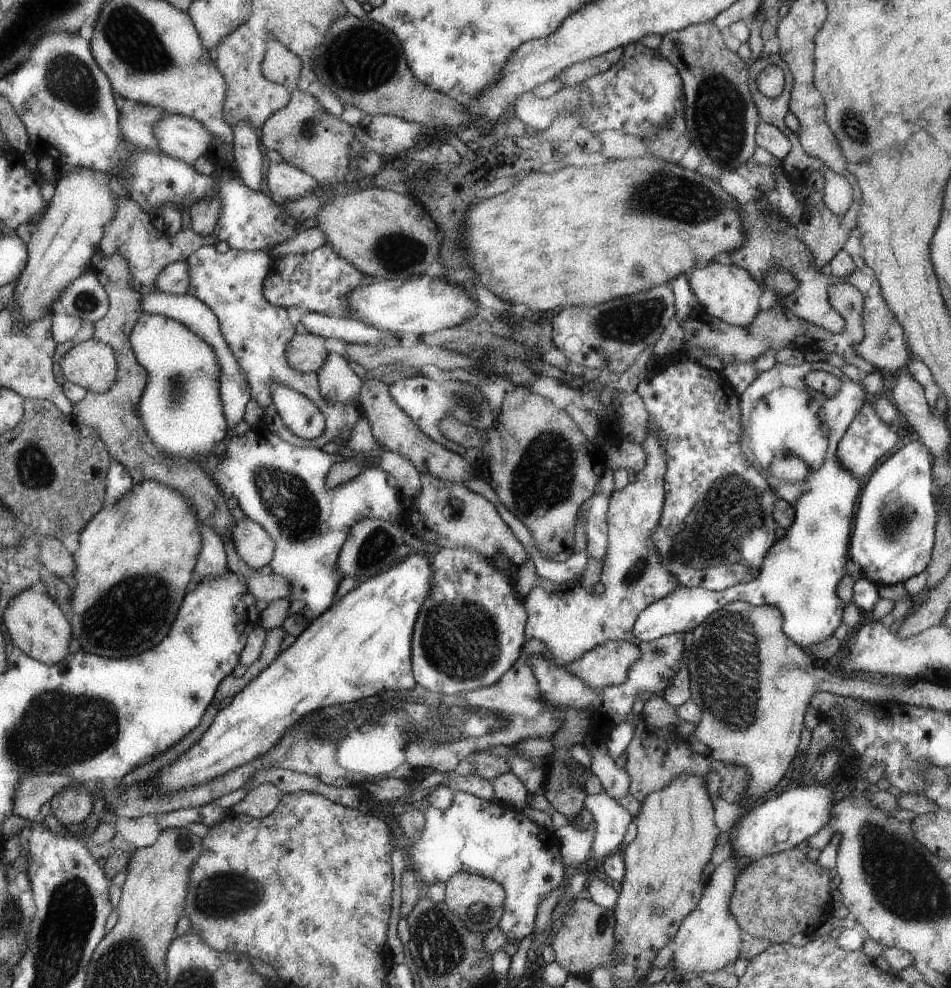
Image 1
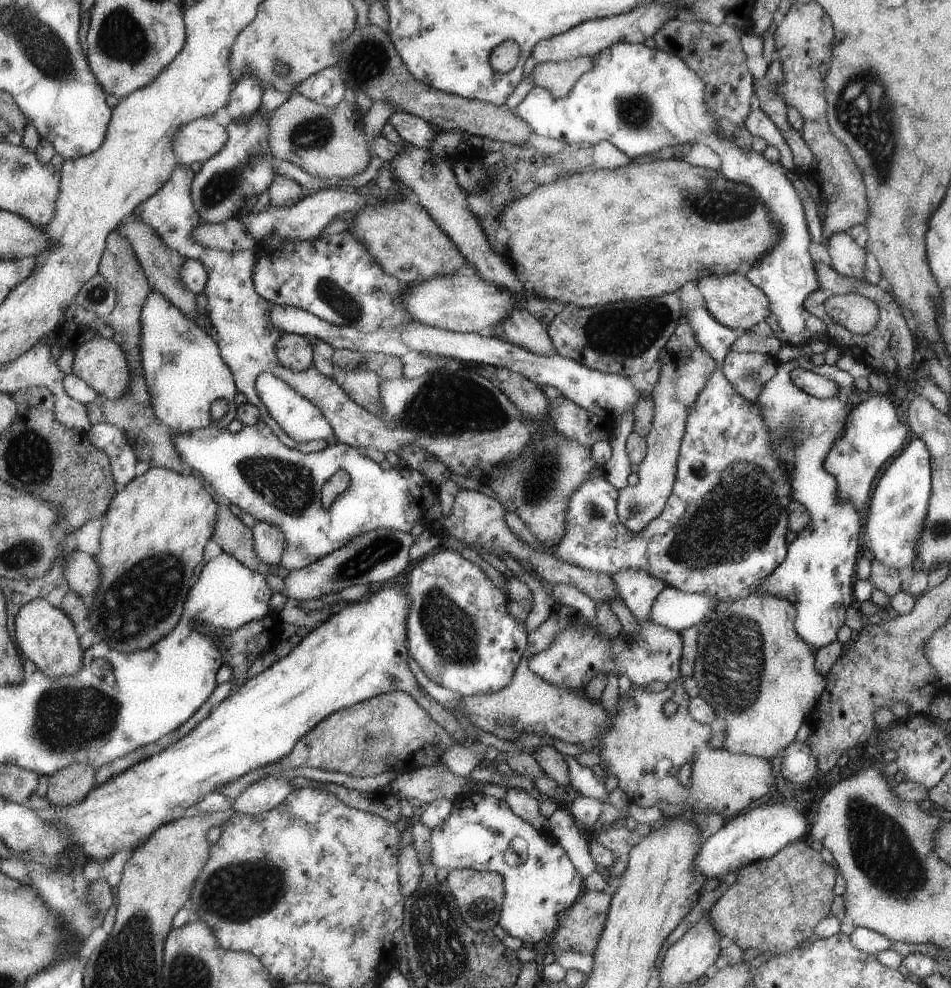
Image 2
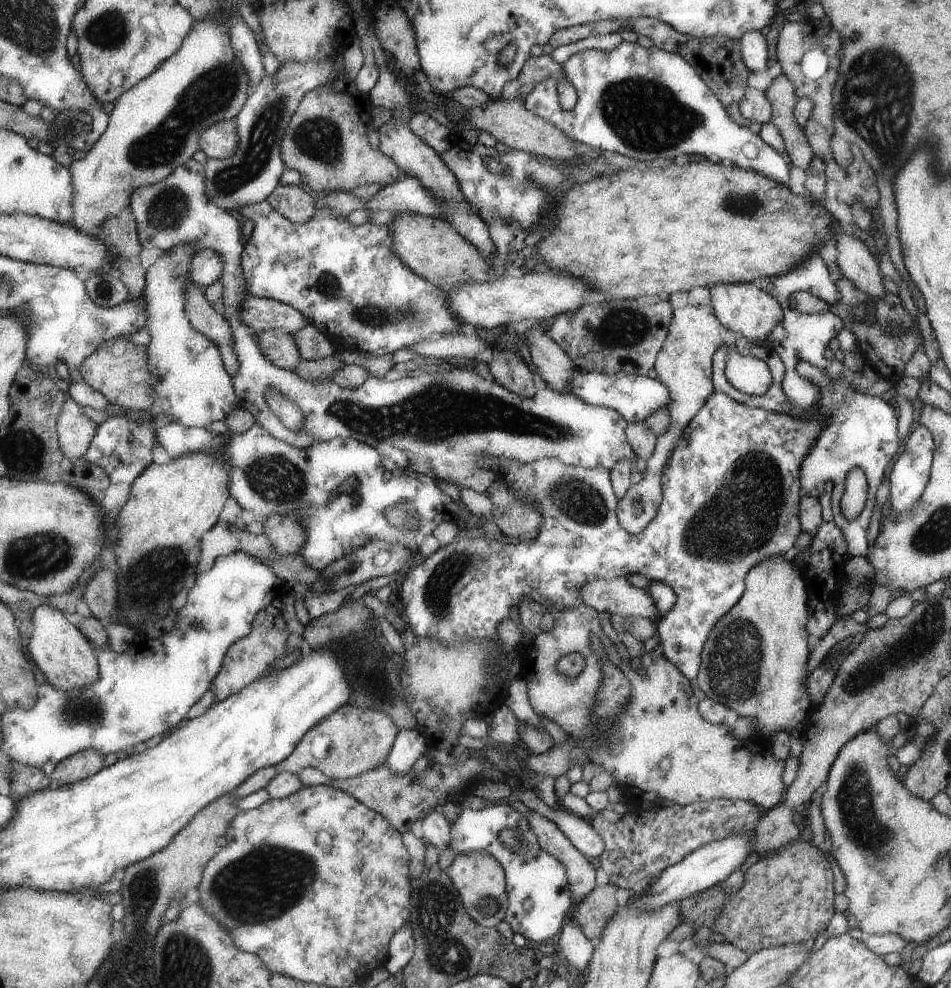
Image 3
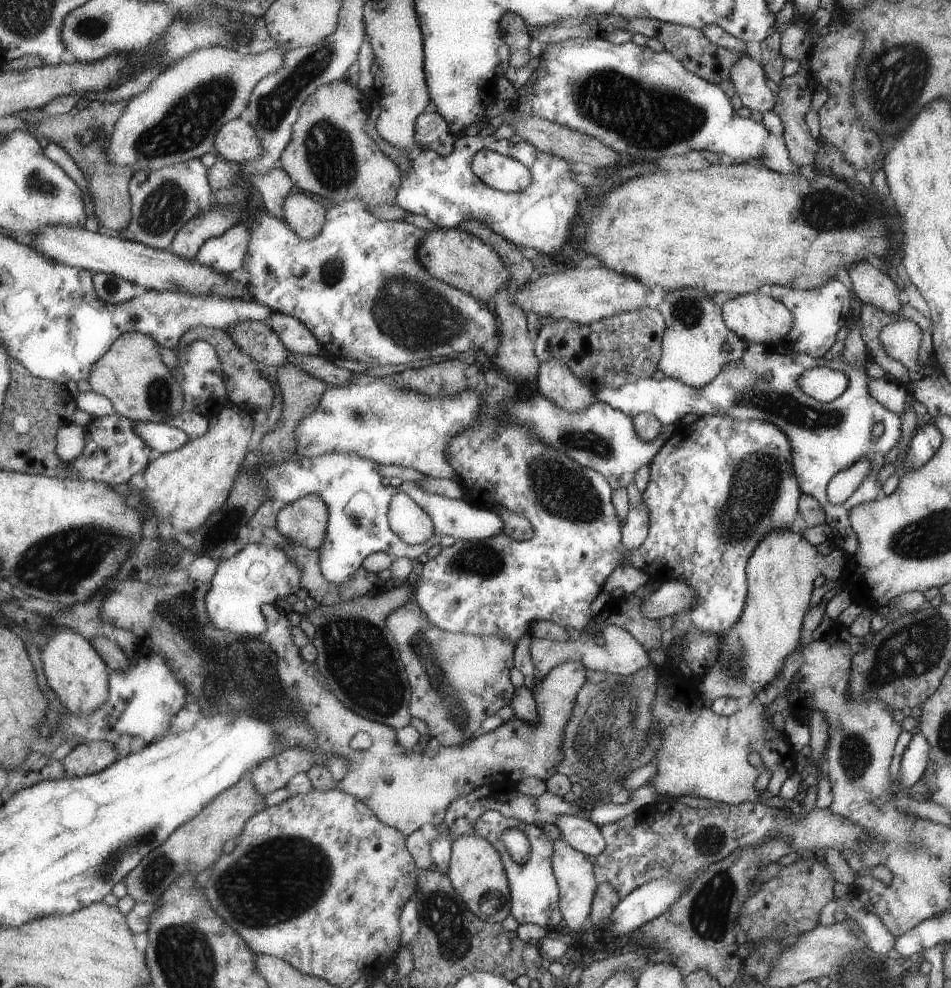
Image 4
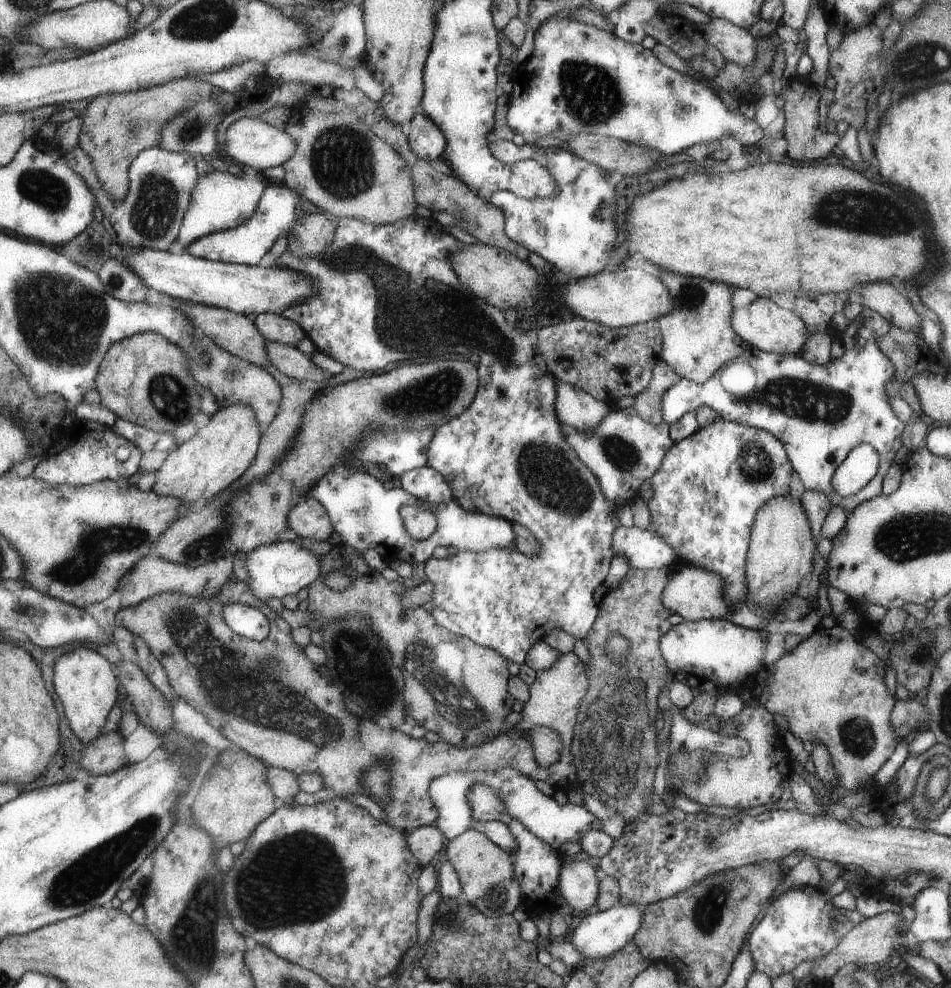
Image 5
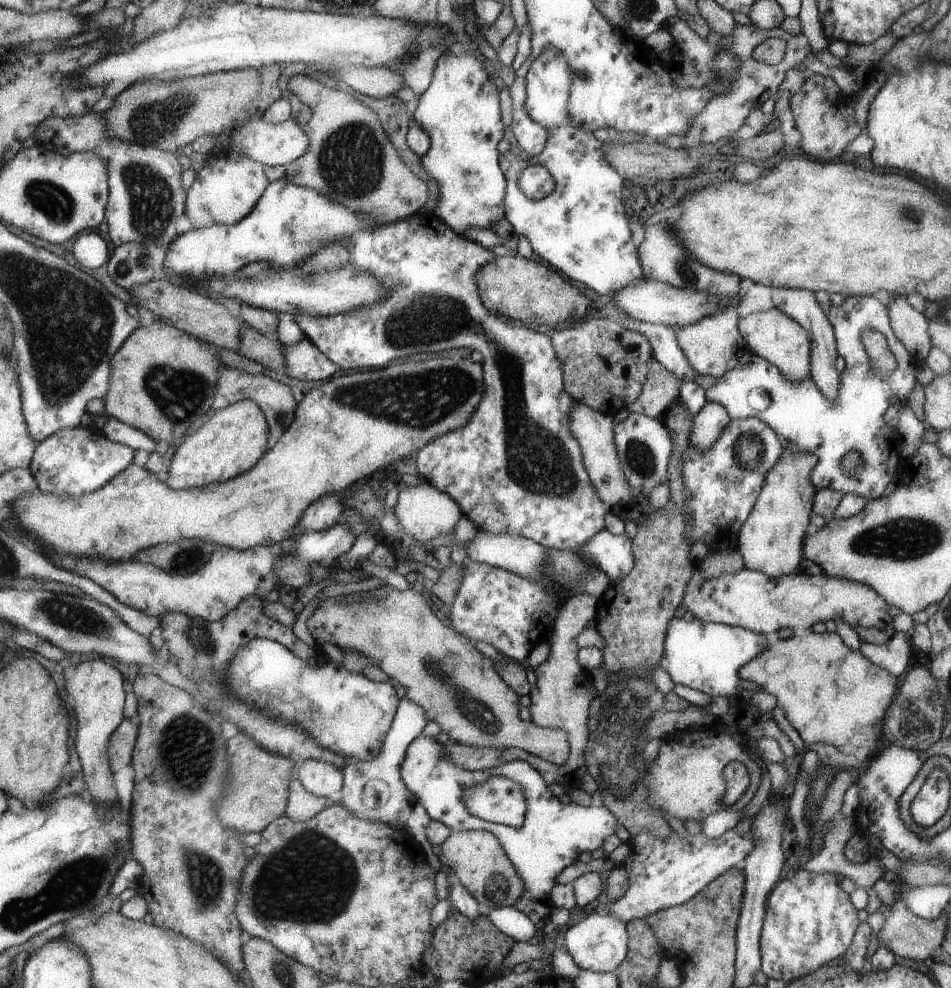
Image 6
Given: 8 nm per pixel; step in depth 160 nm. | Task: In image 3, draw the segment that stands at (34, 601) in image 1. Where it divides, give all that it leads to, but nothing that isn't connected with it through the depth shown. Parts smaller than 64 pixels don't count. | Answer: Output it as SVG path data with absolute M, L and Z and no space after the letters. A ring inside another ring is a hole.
M41 605L34 612L33 634L28 650L34 662L45 674L47 680L64 691L91 686L101 678L100 660L90 642L78 627L75 628L63 611Z

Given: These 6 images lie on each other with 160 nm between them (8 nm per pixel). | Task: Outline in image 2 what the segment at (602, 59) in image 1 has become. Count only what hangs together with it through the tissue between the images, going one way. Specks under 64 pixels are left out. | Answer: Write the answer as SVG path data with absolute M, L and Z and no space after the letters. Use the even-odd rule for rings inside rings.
M578 56L569 60L545 61L532 68L530 78L533 86L548 90L554 99L565 98L579 75L592 67L592 59Z

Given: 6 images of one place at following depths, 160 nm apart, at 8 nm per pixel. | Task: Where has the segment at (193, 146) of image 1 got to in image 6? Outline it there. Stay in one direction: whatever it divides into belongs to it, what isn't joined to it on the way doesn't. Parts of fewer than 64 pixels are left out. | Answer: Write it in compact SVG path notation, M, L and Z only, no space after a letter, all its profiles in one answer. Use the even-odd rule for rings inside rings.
M264 118L253 120L230 134L230 145L226 148L230 151L243 153L246 158L252 158L265 166L287 166L293 160L299 158L308 145L307 135L304 130L292 118L281 124L270 124Z

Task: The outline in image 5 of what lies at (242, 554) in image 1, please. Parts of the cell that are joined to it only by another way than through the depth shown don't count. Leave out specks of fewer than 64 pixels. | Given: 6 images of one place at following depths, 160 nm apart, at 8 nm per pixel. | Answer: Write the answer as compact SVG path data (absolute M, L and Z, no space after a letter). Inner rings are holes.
M301 497L290 513L289 526L296 536L313 538L316 541L327 540L334 532L333 522L325 507L311 497Z

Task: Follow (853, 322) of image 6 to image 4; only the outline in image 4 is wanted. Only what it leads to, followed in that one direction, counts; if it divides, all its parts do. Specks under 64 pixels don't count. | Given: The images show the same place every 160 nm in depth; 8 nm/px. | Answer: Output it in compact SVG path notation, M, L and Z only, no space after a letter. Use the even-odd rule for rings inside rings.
M784 342L762 345L759 343L748 343L747 349L736 362L725 363L723 368L711 382L701 388L695 388L688 384L682 383L675 378L665 377L661 381L653 379L639 379L634 383L623 385L619 388L609 388L605 385L597 389L593 389L597 401L607 403L614 409L623 411L626 415L633 418L640 412L651 412L653 416L662 425L671 423L679 424L679 421L687 414L694 414L698 417L703 415L721 415L729 417L737 422L740 421L759 421L776 426L788 438L789 446L792 451L792 463L797 477L797 482L800 483L800 489L805 491L805 494L813 495L824 509L825 520L833 528L834 543L845 555L854 553L856 549L857 539L855 531L852 529L849 512L852 506L867 502L867 500L877 499L877 490L879 490L879 482L877 476L879 468L883 466L883 458L885 454L893 448L893 444L899 438L899 416L893 413L893 416L883 414L881 410L885 410L881 403L869 394L868 391L869 377L865 374L865 368L858 367L846 363L841 356L834 357L832 360L826 360L824 357L812 357L808 354L792 351ZM813 367L827 367L835 371L843 373L848 380L845 390L836 396L833 400L826 403L819 402L809 395L806 395L798 385L797 377L803 375L806 370ZM876 425L882 425L882 429L878 436L873 436L873 428ZM859 457L867 457L869 459L871 470L868 476L862 480L861 484L853 491L849 498L843 502L832 505L827 498L827 484L835 474L847 469Z

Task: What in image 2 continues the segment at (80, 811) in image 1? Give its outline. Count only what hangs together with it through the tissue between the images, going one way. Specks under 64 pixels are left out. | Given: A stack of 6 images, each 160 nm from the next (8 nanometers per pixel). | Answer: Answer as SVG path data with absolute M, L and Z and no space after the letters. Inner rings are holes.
M75 763L49 775L47 795L53 806L76 805L95 787L97 769L89 763Z

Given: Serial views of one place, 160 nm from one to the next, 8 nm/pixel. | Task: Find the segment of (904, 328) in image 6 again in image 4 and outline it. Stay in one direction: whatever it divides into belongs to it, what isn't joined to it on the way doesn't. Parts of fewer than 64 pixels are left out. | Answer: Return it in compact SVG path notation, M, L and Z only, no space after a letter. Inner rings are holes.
M863 260L853 264L847 272L850 286L861 305L871 305L891 314L900 312L902 308L899 306L895 284L879 272L876 265Z

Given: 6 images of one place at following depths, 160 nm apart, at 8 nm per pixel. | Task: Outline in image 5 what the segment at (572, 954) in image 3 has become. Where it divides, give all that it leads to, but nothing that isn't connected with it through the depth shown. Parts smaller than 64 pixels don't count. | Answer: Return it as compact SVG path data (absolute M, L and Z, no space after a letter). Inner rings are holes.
M585 861L563 862L558 870L558 896L565 899L565 902L573 909L582 911L596 903L598 897L598 882L595 877L595 870Z

